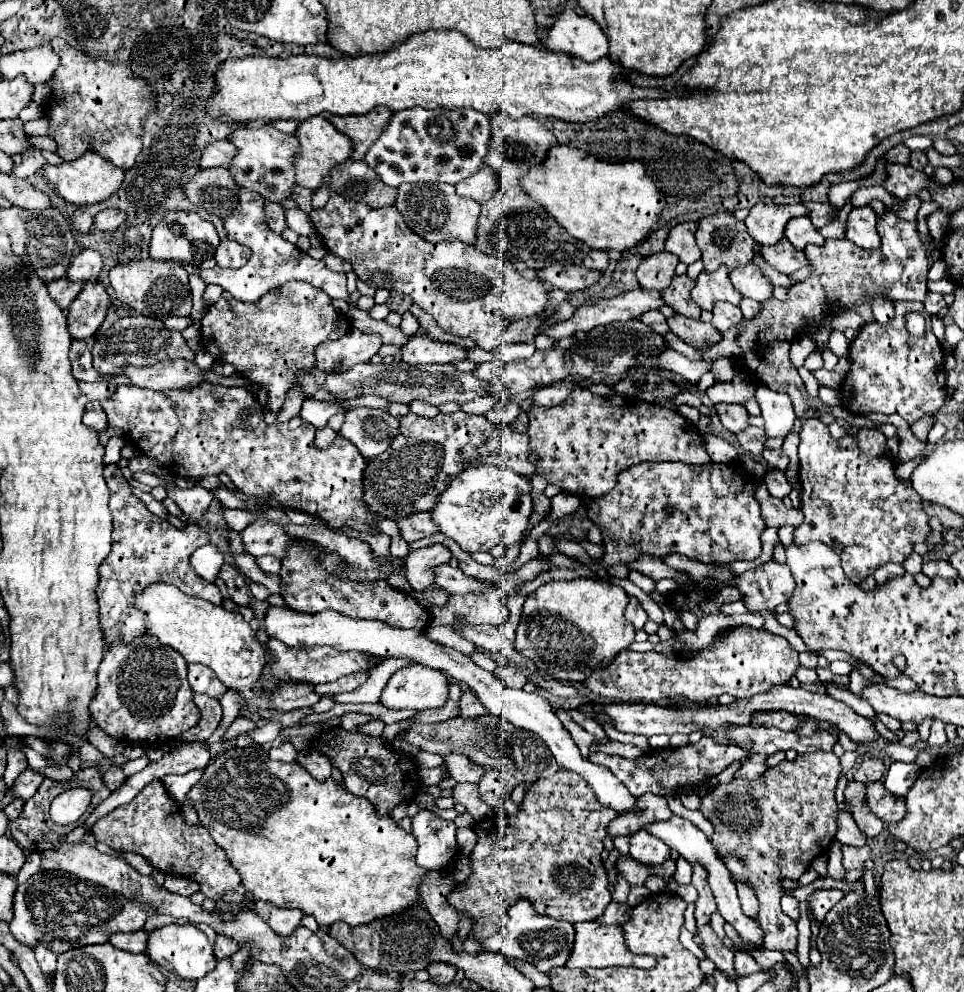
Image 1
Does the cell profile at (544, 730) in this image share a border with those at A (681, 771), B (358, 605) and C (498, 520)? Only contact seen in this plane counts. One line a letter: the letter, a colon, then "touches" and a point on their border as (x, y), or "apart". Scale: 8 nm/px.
A: touches (614, 776)
B: touches (355, 618)
C: apart

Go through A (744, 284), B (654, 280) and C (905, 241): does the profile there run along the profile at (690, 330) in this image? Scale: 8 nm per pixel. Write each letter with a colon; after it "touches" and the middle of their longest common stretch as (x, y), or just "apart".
A: apart
B: apart
C: touches (711, 341)

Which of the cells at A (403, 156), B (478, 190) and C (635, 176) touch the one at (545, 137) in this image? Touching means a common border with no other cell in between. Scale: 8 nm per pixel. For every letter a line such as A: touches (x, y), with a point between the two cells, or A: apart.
A: touches (489, 139)
B: touches (492, 168)
C: touches (536, 163)

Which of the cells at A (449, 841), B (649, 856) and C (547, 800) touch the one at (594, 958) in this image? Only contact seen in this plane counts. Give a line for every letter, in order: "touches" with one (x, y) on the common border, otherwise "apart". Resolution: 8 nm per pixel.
A: apart
B: apart
C: touches (585, 921)

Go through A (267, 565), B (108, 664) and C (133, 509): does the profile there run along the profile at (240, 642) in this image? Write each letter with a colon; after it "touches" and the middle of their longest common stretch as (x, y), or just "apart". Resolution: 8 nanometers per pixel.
A: apart
B: touches (168, 646)
C: touches (177, 588)

